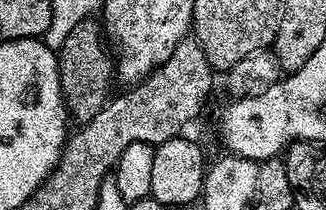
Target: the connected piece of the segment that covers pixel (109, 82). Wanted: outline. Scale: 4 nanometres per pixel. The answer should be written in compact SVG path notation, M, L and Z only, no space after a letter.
M94 20L83 22L64 42L62 49L57 51L57 56L60 88L66 113L73 121L74 118L78 121L79 127L84 127L92 120L96 120L96 116L106 107L107 102L111 101L115 93L113 90L114 82L116 83L116 62L104 37L103 27Z

